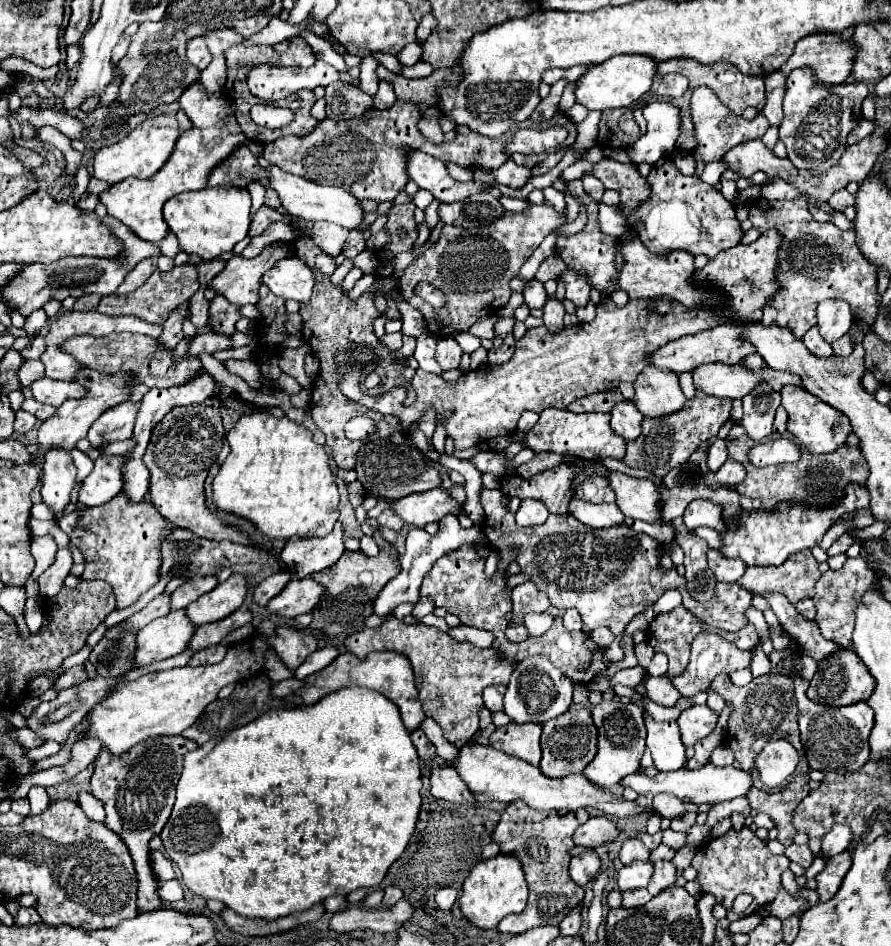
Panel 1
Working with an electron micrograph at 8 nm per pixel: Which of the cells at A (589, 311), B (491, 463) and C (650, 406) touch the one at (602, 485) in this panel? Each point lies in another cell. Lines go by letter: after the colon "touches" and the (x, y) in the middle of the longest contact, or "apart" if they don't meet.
A: apart
B: apart
C: apart

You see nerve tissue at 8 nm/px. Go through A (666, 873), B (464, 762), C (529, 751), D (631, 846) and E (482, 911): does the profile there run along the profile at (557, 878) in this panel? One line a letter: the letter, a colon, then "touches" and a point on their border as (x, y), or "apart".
A: apart
B: touches (533, 807)
C: apart
D: apart
E: touches (526, 885)

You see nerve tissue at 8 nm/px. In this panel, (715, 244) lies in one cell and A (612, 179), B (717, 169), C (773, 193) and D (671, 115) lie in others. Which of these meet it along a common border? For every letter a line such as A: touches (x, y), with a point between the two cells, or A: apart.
A: touches (646, 198)
B: touches (706, 182)
C: apart
D: touches (660, 158)

